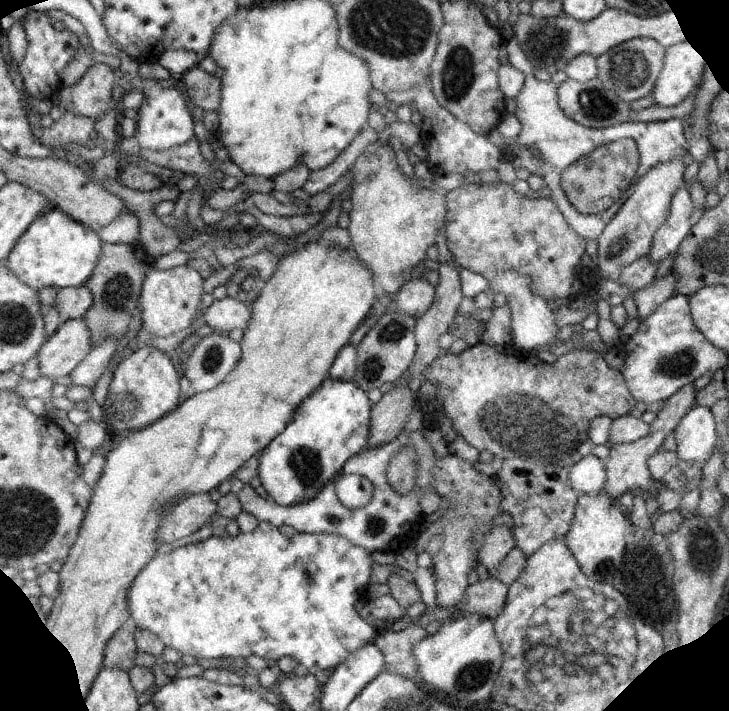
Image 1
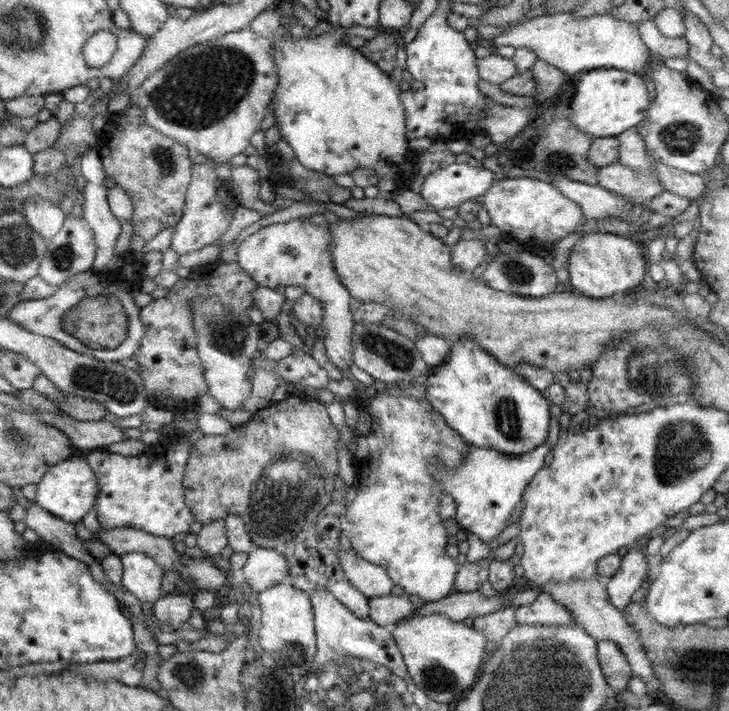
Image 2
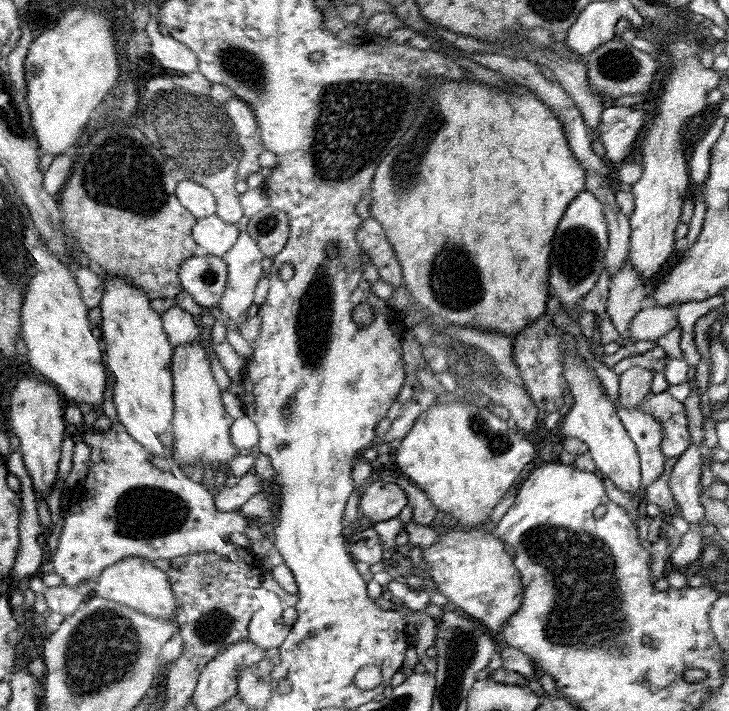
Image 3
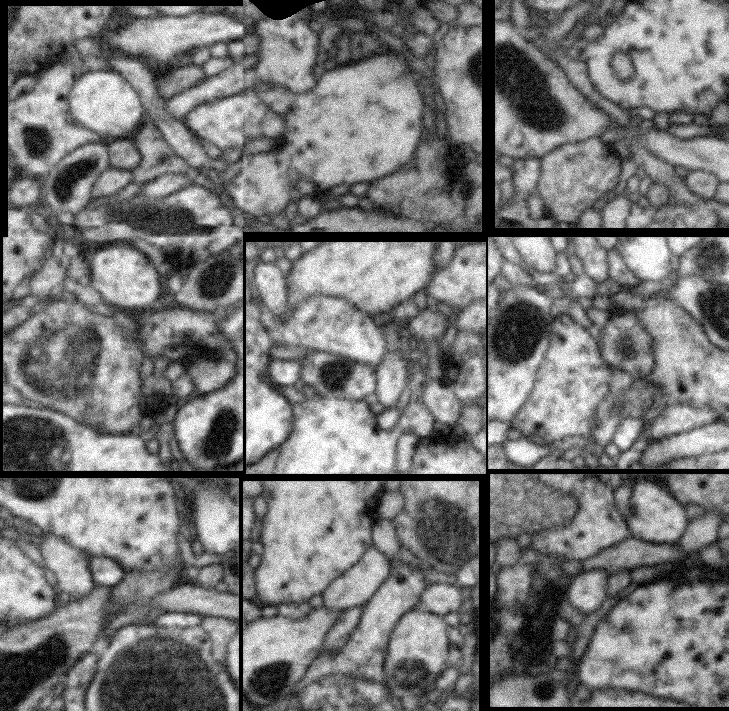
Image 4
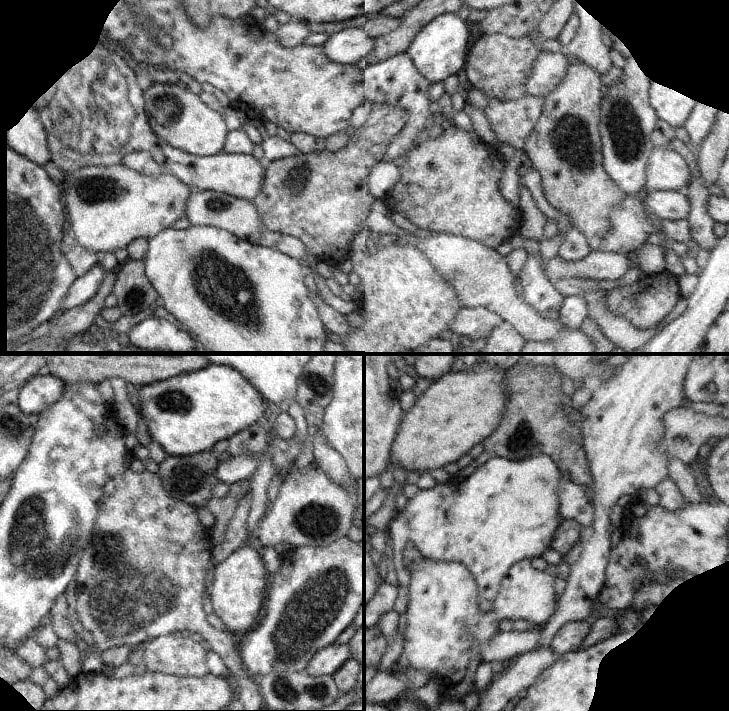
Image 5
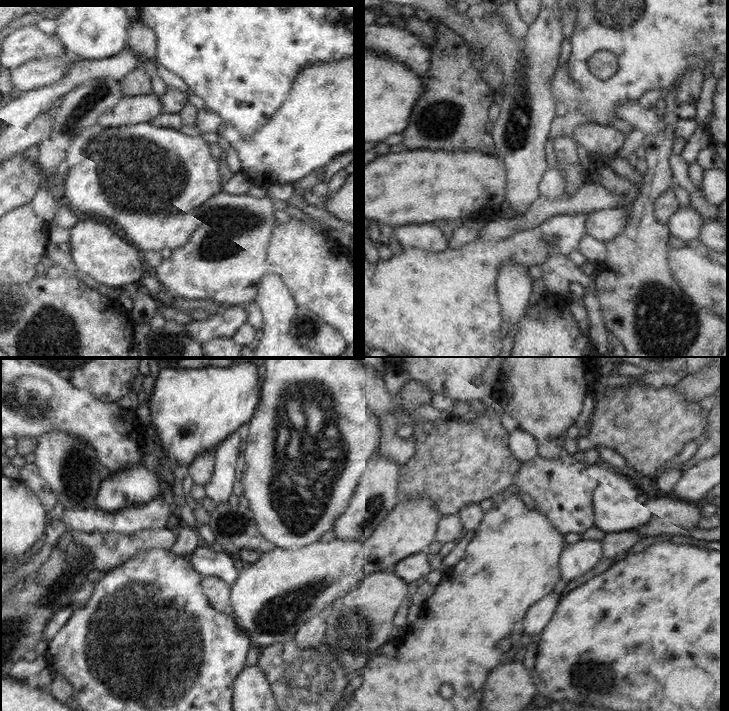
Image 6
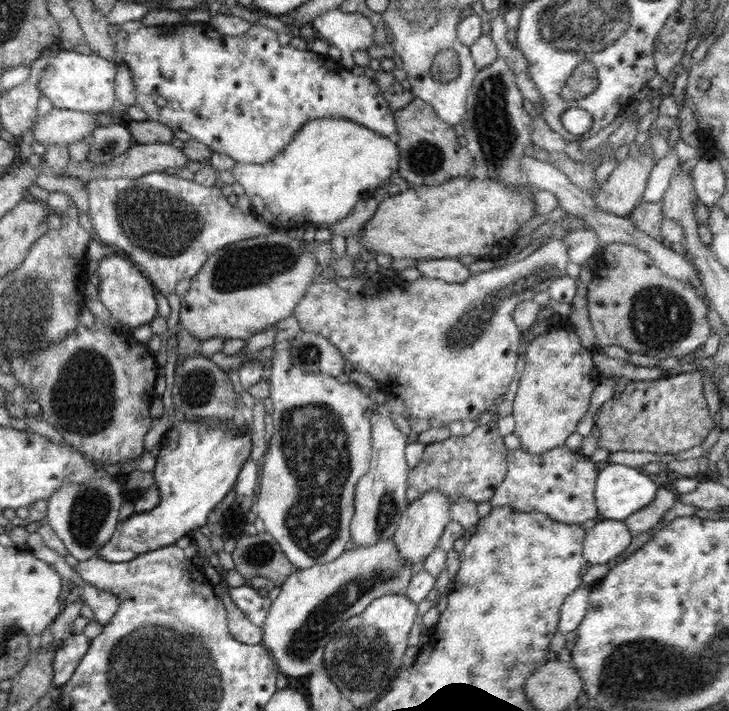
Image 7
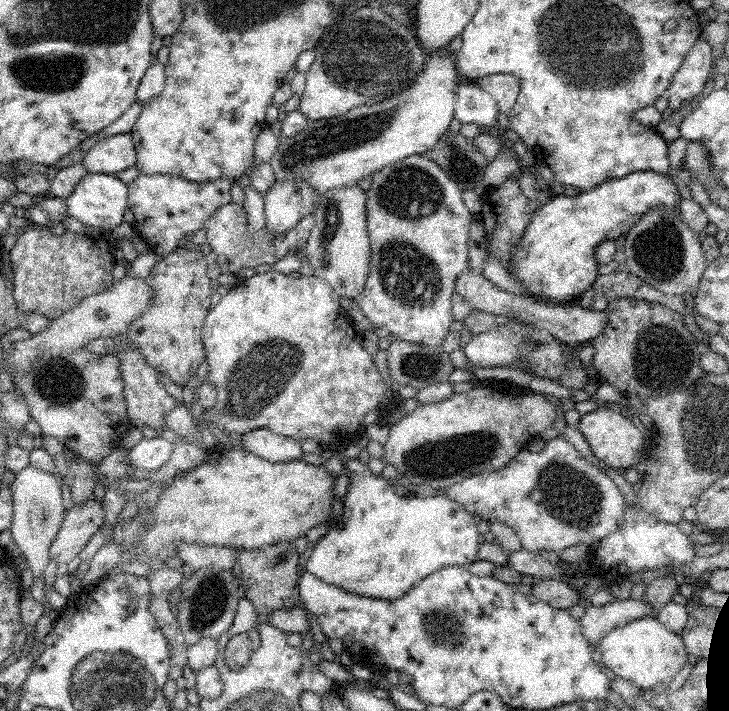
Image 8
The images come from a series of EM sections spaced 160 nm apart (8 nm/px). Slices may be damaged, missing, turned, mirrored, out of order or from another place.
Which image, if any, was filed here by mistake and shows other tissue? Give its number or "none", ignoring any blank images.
3

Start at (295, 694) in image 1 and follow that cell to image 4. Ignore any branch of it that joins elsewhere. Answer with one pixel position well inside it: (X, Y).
(74, 573)

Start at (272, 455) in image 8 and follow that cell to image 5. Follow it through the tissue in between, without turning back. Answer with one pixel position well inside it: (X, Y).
(433, 361)

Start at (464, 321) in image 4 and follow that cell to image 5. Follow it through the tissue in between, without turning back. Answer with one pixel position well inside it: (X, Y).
(477, 323)

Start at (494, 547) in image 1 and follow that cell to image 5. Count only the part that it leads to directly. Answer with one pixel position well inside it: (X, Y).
(209, 207)

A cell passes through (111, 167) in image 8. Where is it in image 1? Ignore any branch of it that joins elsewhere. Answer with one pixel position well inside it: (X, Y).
(695, 436)

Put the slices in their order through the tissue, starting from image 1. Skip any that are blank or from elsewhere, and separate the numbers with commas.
1, 2, 4, 5, 6, 7, 8

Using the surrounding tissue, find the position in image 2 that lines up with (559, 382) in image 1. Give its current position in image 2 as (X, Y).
(243, 459)

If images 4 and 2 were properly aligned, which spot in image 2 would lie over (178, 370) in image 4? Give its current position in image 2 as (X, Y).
(552, 365)

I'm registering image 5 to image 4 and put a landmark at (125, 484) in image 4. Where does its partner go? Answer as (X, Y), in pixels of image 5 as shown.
(101, 440)

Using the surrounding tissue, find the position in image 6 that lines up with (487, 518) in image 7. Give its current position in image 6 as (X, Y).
(486, 515)

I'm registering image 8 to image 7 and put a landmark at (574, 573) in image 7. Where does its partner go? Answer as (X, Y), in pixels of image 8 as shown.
(149, 122)

